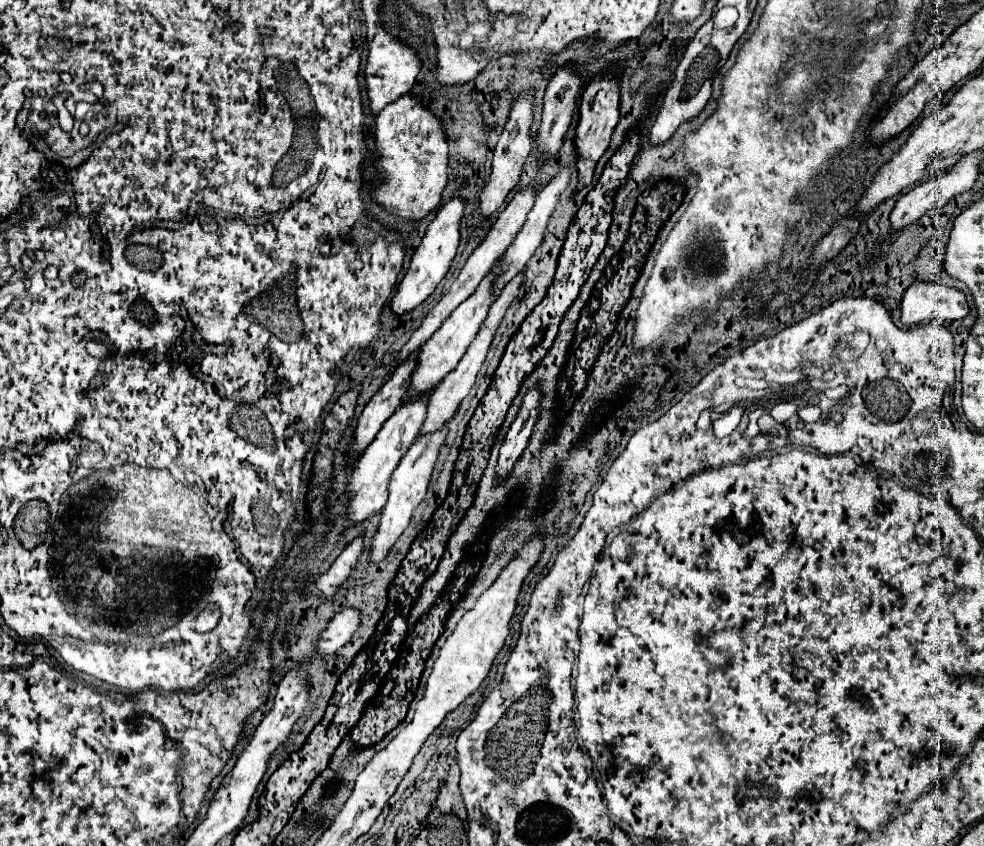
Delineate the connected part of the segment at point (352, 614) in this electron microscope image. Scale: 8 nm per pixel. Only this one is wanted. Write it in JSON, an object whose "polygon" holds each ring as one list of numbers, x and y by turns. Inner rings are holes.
{"polygon":[[344,608,342,612,338,612,328,624,328,628,320,634,318,640,320,654,334,654,342,646,346,646,346,642,352,640,358,628,360,628,360,612,356,608]]}

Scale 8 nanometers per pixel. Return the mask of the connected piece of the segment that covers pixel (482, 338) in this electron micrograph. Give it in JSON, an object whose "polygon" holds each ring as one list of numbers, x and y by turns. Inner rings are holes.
{"polygon":[[520,272,518,276,514,276,514,280,510,280,510,284,506,284,506,288,502,288,502,294,498,296,498,300,494,302,494,306,490,308,488,318,484,320,484,324,482,324,480,332,478,332,476,340,470,344,470,348,468,348,468,350,466,350,466,354,460,358,458,366,456,366,456,368,454,368,454,370,446,376,446,380,442,380,442,384,438,384,438,388,434,390,434,396,430,396,430,400,428,400,428,416,426,416,424,424,422,424,420,434,434,432,434,430,442,428,442,426,444,426,444,424,446,424,446,422,454,416,454,412,458,410,460,402,468,396,468,392,470,392,470,388,472,388,472,384,474,384,474,380,476,380,478,370,480,370,480,366,482,366,482,364,484,364,484,360,486,360,488,348,490,348,490,344,492,344,492,340,494,340,494,334,496,334,496,330,498,330,498,326,500,326,500,322,502,322,502,318,504,318,506,310,508,310,508,308,510,308,510,304,518,298,518,292,520,292,522,282,524,282,524,272]]}

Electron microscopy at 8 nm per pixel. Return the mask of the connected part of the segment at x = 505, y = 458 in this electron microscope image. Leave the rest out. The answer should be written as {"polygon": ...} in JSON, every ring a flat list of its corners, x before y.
{"polygon":[[530,390,522,402,522,408,518,412,516,422,510,426,504,444,500,448,500,460,498,460,498,476,506,478,508,472,512,470,514,462,518,456,524,452,528,438,532,434,532,426,538,416,538,400,540,400,540,390]]}

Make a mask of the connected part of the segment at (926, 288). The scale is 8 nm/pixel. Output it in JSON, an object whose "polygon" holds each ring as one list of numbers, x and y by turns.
{"polygon":[[914,282,902,298,902,324,962,320,968,314,966,294,938,282]]}

